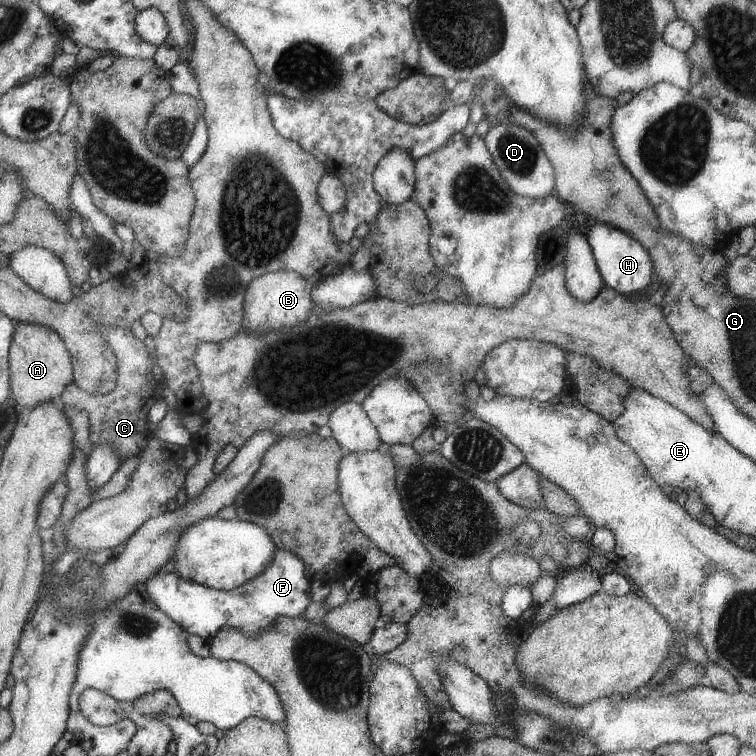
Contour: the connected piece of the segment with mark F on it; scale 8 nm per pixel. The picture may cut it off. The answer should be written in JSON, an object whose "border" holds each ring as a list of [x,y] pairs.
{"border":[[[276,547],[269,566],[246,583],[224,591],[183,580],[175,571],[155,573],[144,582],[146,593],[159,609],[188,633],[208,641],[223,627],[254,635],[266,629],[278,616],[299,617],[310,603],[310,580],[302,560]]]}

